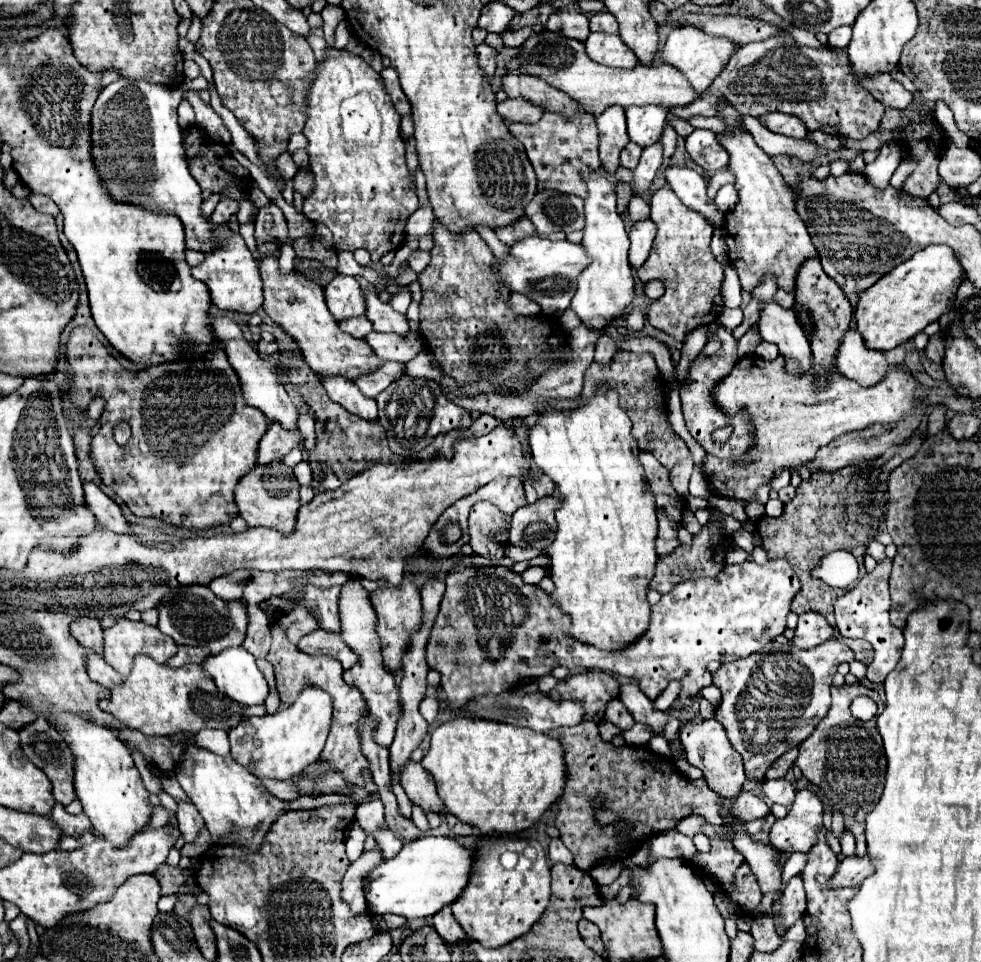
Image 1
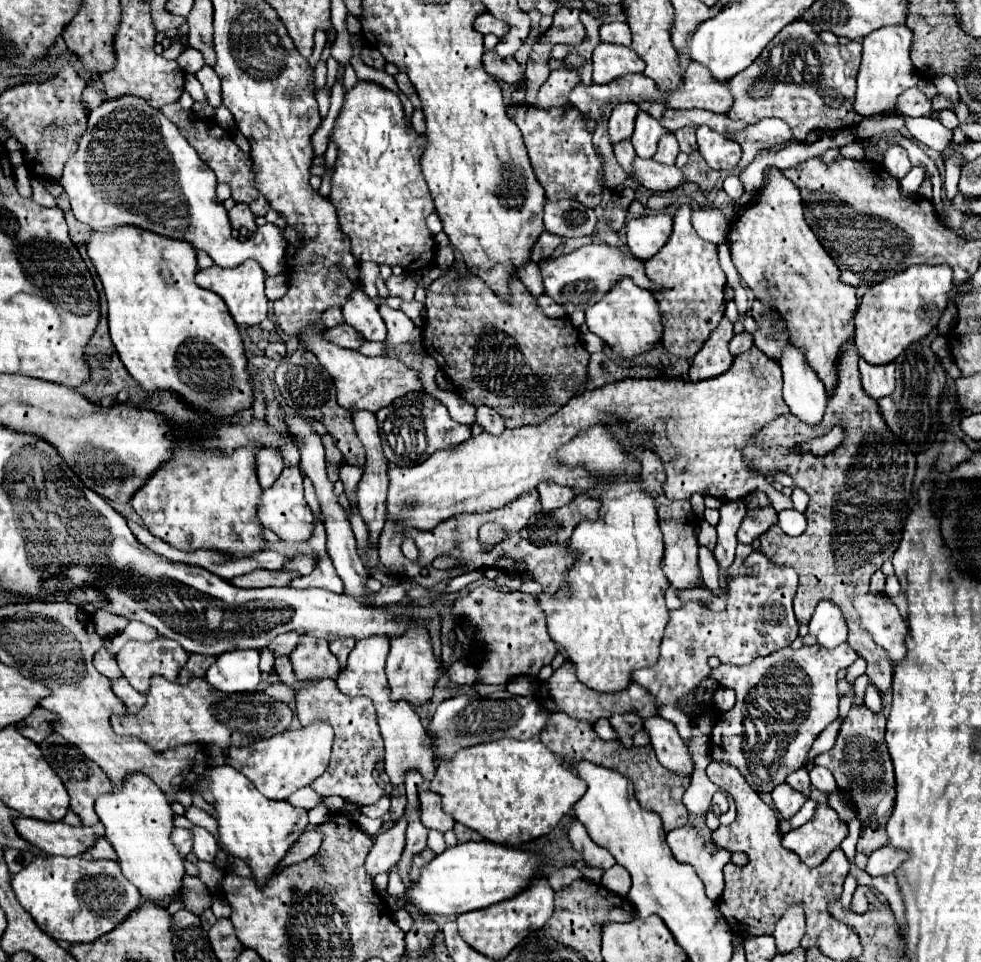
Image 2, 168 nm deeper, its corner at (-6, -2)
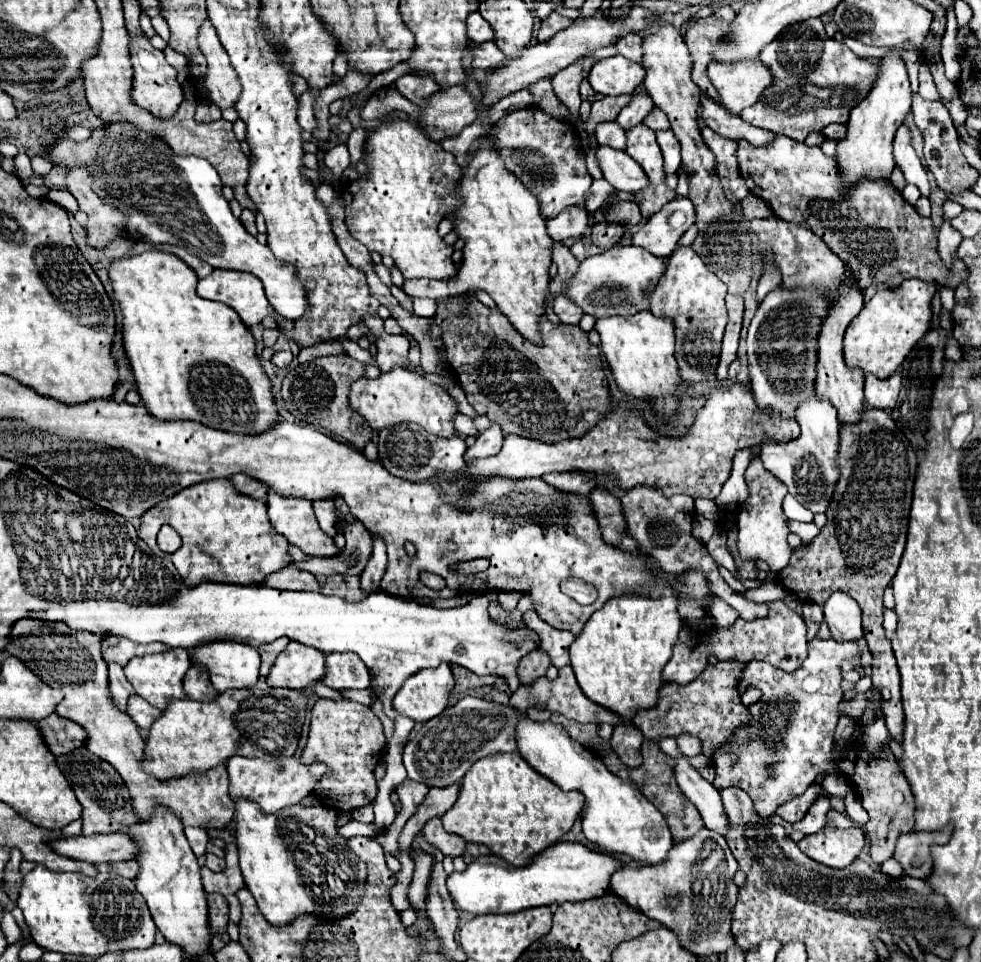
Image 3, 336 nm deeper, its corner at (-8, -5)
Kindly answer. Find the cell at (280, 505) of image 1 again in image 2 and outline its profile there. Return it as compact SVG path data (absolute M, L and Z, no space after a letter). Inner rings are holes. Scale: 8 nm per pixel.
M284 468L274 486L262 492L262 504L258 508L258 518L264 528L276 532L286 542L306 542L314 532L314 516L308 508L302 492L302 476L300 468Z

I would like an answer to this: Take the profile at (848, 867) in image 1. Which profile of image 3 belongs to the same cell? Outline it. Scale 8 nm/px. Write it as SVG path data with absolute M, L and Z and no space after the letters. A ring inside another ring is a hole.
M948 827L948 829L942 829L940 833L906 833L896 843L894 859L902 865L906 875L924 879L932 869L930 845L946 843L950 831L952 829Z

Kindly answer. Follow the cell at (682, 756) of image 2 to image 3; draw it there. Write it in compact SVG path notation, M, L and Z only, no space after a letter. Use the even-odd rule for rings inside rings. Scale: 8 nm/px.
M688 755L674 757L674 777L682 793L696 805L700 811L704 825L712 831L726 835L728 831L728 817L724 813L718 789L706 781L698 769L692 767Z

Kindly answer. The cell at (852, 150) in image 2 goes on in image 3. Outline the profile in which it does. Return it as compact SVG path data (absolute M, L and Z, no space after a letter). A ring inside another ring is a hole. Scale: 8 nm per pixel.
M828 125L822 129L822 133L828 137L828 139L834 139L834 141L842 141L846 137L846 125Z

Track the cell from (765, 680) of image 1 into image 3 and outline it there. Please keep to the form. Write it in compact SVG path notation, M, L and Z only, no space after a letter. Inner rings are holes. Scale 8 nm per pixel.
M812 639L808 647L808 657L796 669L796 673L784 673L762 661L752 661L742 669L742 677L738 681L738 693L742 695L748 687L756 687L762 691L762 699L748 705L750 723L742 725L732 733L732 737L716 749L712 755L716 767L716 789L734 785L744 789L754 801L756 813L760 817L770 817L782 803L788 799L802 795L816 779L820 771L832 771L834 759L830 755L834 743L834 731L838 723L838 705L842 701L842 663L854 663L858 657L858 643L838 643L834 639Z

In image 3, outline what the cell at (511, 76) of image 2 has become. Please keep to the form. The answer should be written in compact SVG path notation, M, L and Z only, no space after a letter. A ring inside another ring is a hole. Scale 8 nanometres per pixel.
M488 41L488 43L470 43L476 53L474 53L474 61L472 61L472 67L474 69L498 69L500 65L506 63L506 57L504 53L500 53L500 49L496 47L494 41Z

